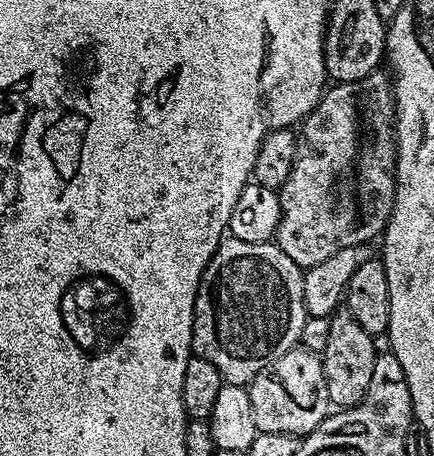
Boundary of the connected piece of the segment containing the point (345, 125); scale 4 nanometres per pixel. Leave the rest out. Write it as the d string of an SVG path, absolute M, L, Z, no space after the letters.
M384 70L371 72L366 78L346 82L345 84L333 83L331 87L321 96L318 106L309 116L304 117L302 127L298 132L296 142L296 161L290 170L290 178L278 190L280 198L280 224L275 234L275 241L283 253L302 270L312 268L319 262L333 257L339 250L349 249L350 246L369 243L383 233L388 224L389 216L393 210L394 194L396 193L396 102L394 99L394 84L389 73Z

